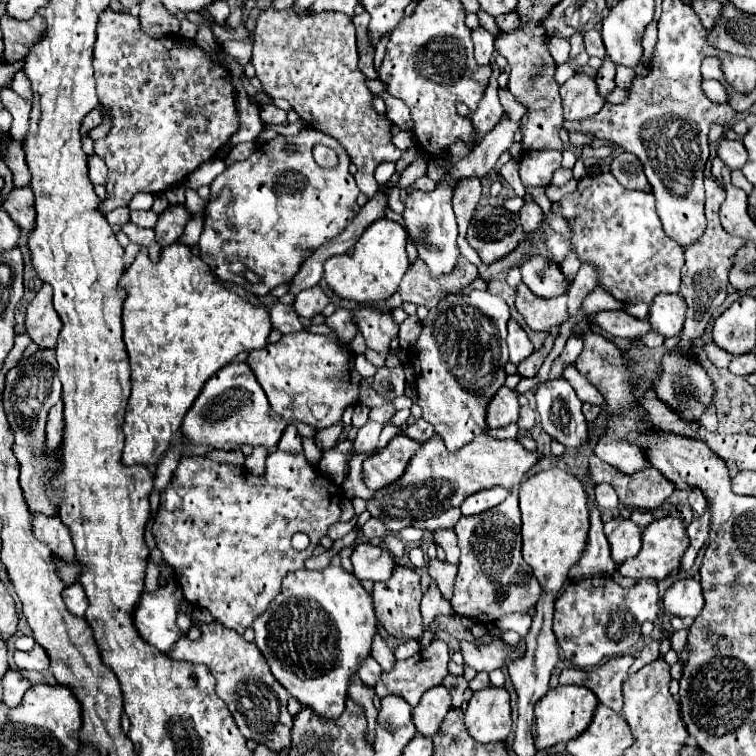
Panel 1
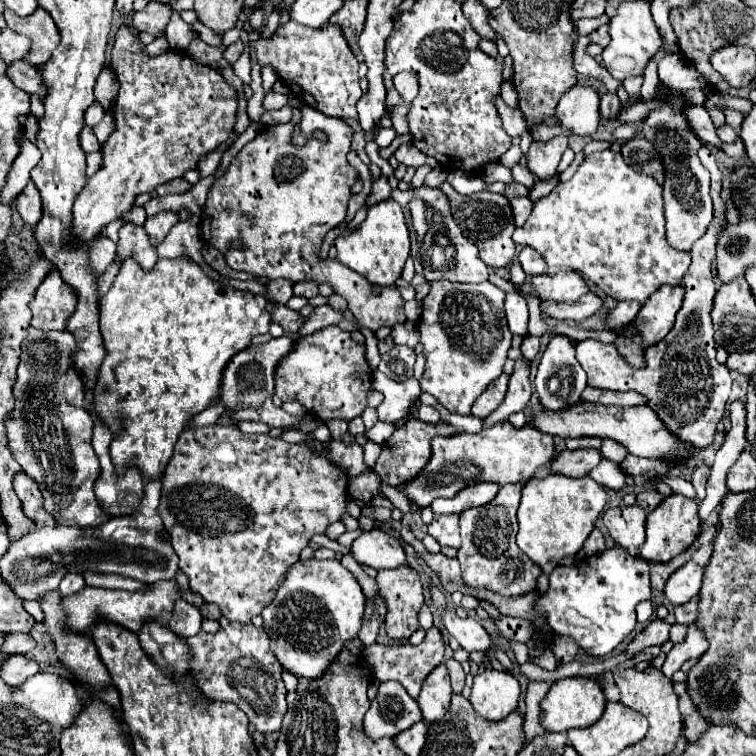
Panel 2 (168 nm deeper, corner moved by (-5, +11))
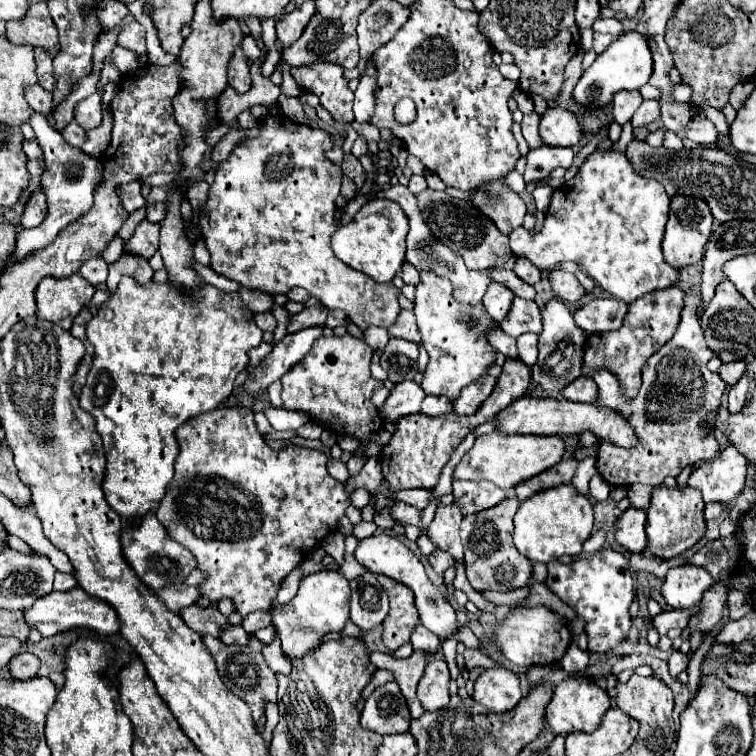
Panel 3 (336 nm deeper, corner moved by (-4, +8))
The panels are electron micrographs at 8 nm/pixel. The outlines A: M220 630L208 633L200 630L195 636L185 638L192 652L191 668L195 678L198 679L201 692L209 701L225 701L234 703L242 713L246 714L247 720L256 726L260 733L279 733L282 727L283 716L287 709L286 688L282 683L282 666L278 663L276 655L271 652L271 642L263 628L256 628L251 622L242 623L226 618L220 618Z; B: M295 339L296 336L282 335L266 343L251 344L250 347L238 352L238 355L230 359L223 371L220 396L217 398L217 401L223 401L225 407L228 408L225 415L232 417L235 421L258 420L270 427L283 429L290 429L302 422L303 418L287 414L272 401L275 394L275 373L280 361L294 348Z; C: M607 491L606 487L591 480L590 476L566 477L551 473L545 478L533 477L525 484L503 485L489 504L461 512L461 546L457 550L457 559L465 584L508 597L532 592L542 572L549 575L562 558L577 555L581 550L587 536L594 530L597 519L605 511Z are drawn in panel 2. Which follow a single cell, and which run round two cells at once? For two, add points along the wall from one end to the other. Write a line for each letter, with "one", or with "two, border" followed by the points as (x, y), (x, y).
A: one
B: one
C: two, border (524, 484), (520, 490), (519, 504), (516, 511), (517, 532), (515, 543), (542, 571)

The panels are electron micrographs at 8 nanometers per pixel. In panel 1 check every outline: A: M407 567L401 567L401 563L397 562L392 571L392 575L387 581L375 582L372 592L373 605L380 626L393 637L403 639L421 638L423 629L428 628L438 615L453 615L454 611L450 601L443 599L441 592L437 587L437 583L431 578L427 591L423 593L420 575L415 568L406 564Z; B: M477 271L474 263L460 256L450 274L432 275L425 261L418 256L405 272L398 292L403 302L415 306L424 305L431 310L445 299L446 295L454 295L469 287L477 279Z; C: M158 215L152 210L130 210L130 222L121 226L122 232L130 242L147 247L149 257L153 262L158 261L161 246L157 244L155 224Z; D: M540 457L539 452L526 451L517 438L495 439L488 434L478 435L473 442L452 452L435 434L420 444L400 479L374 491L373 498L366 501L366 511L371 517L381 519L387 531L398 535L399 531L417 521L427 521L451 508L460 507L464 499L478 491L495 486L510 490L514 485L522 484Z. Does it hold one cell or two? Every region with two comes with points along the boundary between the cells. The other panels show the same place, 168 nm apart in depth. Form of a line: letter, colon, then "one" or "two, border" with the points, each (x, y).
A: two, border (423, 593), (419, 609), (424, 626)
B: one
C: two, border (129, 222), (139, 227), (154, 228)
D: one

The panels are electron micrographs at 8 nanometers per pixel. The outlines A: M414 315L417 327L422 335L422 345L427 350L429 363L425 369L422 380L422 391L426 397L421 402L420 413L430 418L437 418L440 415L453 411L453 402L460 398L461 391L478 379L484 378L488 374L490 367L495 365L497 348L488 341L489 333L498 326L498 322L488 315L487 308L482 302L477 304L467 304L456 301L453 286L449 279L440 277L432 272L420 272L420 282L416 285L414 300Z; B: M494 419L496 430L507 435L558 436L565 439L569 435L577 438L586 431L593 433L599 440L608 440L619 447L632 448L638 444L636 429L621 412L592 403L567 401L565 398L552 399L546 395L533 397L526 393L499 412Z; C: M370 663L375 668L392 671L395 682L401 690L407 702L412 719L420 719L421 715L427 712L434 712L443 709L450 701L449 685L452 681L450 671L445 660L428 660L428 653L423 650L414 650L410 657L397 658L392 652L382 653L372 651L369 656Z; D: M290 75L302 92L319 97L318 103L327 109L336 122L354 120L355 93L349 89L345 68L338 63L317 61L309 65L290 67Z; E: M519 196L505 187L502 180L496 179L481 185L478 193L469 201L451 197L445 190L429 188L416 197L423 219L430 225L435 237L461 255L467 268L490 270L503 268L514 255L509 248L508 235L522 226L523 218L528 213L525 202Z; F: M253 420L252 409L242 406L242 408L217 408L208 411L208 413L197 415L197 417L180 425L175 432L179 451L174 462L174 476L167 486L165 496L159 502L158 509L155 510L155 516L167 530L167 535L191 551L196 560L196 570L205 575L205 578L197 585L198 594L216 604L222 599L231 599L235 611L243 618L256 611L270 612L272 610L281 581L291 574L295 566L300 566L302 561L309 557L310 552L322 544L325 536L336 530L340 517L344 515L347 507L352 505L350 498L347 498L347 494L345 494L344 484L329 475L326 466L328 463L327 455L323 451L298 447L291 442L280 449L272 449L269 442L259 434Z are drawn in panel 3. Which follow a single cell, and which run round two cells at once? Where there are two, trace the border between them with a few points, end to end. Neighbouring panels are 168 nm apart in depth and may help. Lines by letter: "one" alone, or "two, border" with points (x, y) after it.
A: two, border (426, 395), (443, 395), (452, 402)
B: one
C: two, border (429, 661), (424, 667), (415, 689), (416, 697), (425, 710)
D: one
E: two, border (471, 199), (489, 218), (507, 236)
F: one

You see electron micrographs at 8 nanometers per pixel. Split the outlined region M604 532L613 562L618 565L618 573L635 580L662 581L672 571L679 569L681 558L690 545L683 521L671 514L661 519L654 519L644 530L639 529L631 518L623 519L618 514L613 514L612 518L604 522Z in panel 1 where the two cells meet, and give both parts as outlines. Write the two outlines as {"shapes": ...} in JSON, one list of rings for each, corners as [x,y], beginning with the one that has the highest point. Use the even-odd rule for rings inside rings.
{"shapes":[[[[613,514],[612,518],[604,522],[604,532],[613,562],[618,566],[639,554],[642,546],[642,529],[639,529],[631,518],[623,519],[618,514]]],[[[671,514],[661,519],[654,519],[650,525],[642,530],[642,546],[639,554],[627,559],[618,566],[618,573],[623,577],[631,577],[635,580],[647,579],[659,582],[665,579],[672,571],[678,570],[681,558],[689,548],[690,539],[680,517]]]]}

